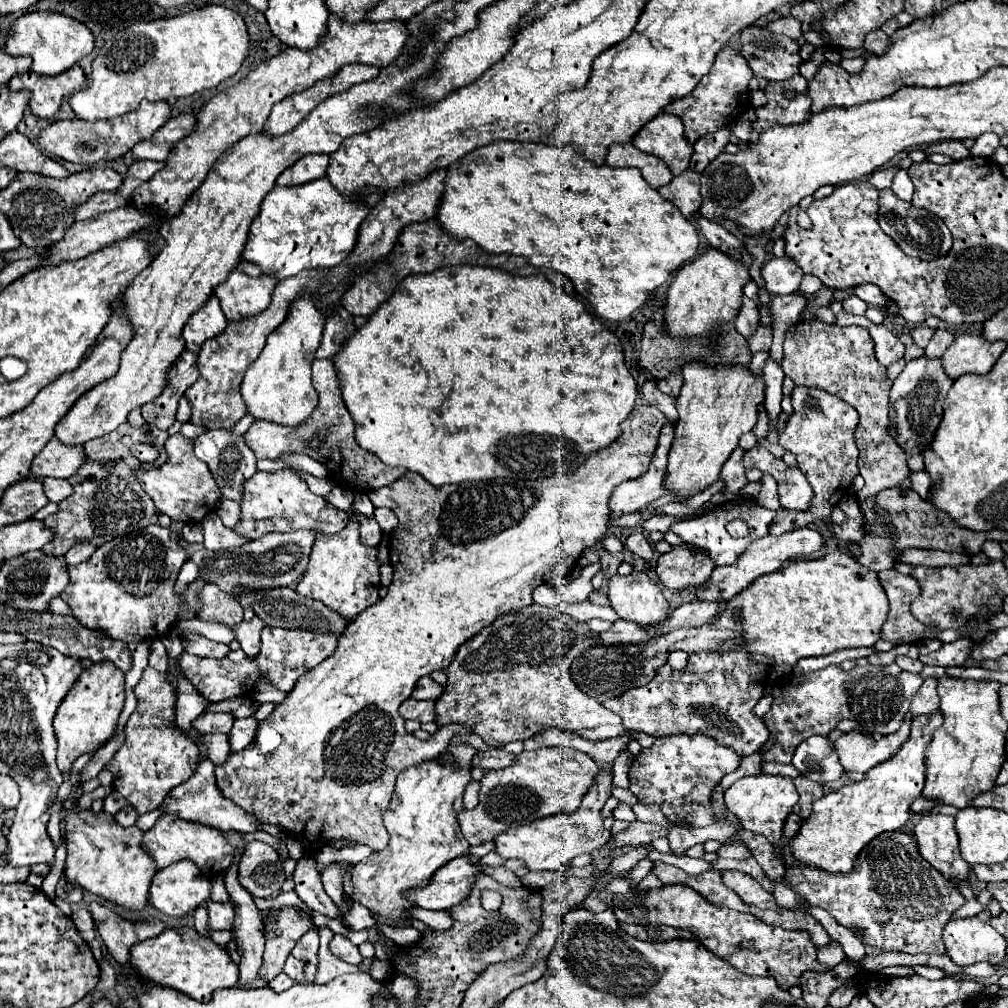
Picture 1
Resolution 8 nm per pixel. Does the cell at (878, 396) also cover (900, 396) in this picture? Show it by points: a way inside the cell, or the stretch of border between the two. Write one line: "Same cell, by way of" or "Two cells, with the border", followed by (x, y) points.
Two cells, with the border (893, 381), (889, 401), (890, 425), (888, 430), (897, 440), (897, 443), (905, 449), (905, 453), (908, 456)

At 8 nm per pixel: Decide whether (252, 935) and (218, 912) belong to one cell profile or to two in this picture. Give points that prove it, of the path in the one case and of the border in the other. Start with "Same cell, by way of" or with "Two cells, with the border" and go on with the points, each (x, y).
Two cells, with the border (230, 900), (233, 902), (233, 905), (236, 909), (236, 915), (232, 930)

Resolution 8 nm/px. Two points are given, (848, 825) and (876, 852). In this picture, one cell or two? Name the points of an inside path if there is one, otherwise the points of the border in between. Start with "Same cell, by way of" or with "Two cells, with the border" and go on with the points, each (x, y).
Two cells, with the border (786, 868), (806, 867), (820, 869), (822, 872), (832, 874), (850, 873), (854, 869), (859, 853), (872, 840), (882, 836), (882, 834), (899, 830)

